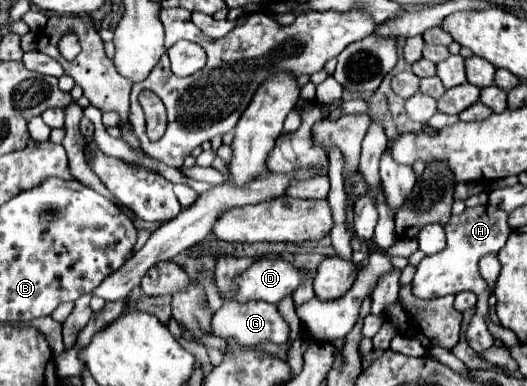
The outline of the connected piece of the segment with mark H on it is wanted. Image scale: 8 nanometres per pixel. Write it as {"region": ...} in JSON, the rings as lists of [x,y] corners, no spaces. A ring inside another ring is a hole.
{"region":[[[491,204],[485,206],[475,206],[475,208],[465,208],[461,216],[451,216],[451,220],[445,224],[445,234],[447,234],[447,248],[439,254],[425,256],[421,264],[417,266],[415,278],[413,278],[413,296],[417,298],[439,298],[447,294],[457,294],[463,290],[471,290],[477,294],[475,314],[466,331],[466,339],[476,353],[483,352],[494,344],[494,338],[490,334],[486,320],[489,316],[490,307],[488,304],[489,290],[485,280],[479,276],[479,258],[485,254],[497,254],[507,238],[509,238],[509,224],[507,224],[507,214]]]}

